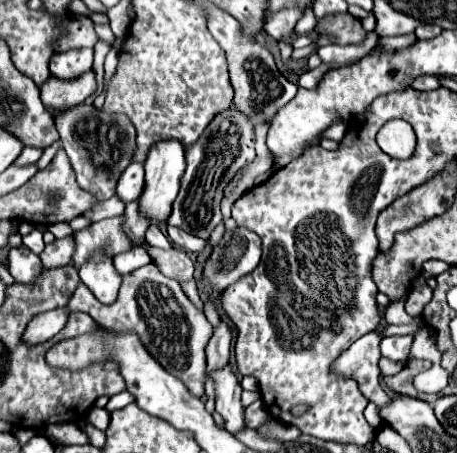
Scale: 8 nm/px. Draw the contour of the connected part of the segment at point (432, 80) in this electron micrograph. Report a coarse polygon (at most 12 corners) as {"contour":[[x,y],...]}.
{"contour":[[421,77],[411,87],[417,91],[435,91],[441,87],[437,77]]}

